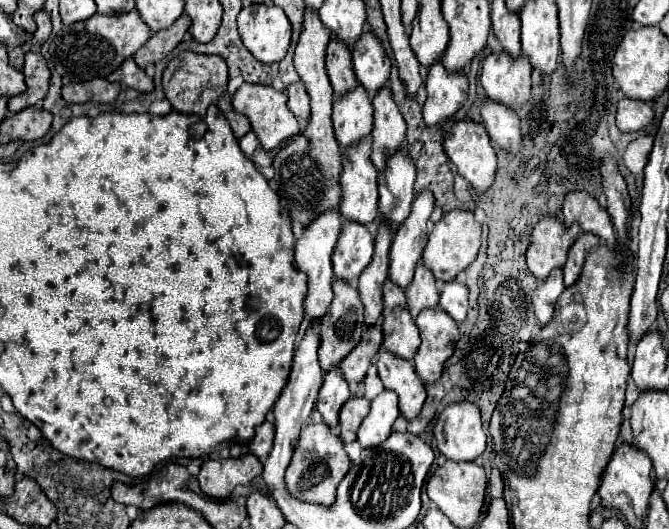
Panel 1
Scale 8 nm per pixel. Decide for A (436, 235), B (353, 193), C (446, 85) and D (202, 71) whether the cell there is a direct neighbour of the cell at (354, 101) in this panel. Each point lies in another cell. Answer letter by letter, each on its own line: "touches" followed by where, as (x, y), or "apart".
A: apart
B: touches (357, 144)
C: apart
D: apart

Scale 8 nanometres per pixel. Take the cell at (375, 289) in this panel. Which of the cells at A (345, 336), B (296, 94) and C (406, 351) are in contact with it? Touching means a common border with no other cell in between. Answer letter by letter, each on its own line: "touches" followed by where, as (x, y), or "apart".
A: touches (362, 304)
B: apart
C: touches (382, 299)

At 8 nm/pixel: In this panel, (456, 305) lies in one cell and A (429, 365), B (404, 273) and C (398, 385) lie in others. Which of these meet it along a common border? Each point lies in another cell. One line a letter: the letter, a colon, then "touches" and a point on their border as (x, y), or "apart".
A: touches (448, 314)
B: apart
C: apart

